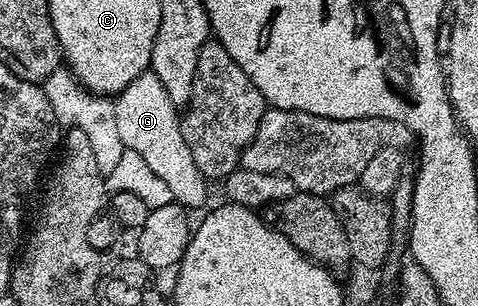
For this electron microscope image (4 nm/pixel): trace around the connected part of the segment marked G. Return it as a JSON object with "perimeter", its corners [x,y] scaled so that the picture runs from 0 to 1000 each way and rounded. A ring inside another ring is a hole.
{"perimeter":[[[305,229],[268,288],[259,288],[236,324],[243,373],[245,425],[257,458],[262,487],[285,497],[343,588],[345,608],[360,624],[364,657],[391,690],[421,690],[431,660],[431,608],[435,585],[410,549],[410,523],[402,523],[402,497],[385,461],[381,389],[374,350],[351,327],[351,301],[343,301],[343,275],[318,239]]]}

